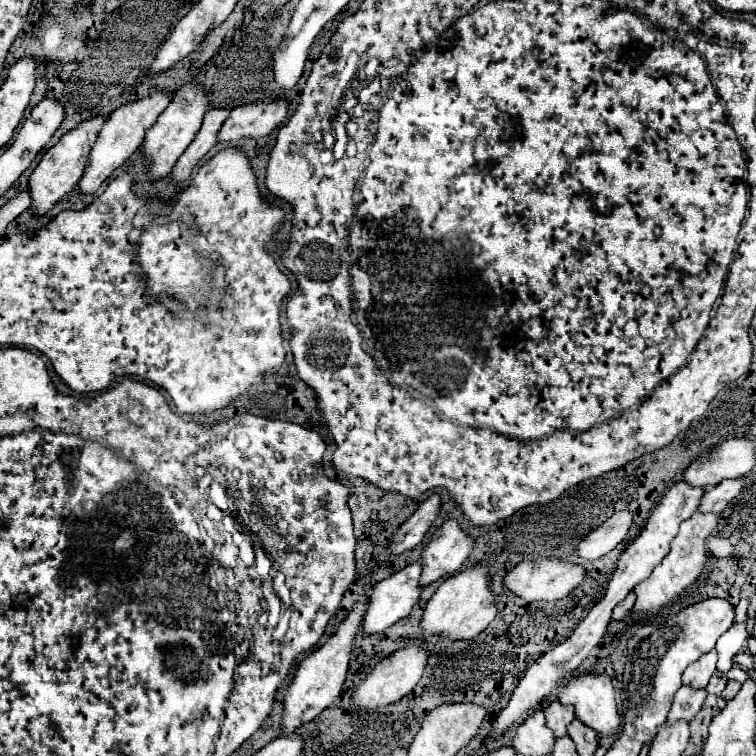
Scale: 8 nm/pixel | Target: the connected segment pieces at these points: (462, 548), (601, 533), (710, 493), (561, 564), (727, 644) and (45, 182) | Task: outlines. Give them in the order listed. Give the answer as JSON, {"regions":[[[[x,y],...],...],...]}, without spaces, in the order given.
{"regions":[[[[446,520],[422,550],[420,588],[458,572],[472,552],[472,538],[458,528],[456,520]]],[[[618,512],[610,520],[606,520],[600,528],[592,530],[576,548],[576,554],[582,556],[584,560],[592,562],[608,552],[612,552],[626,536],[626,530],[630,528],[634,520],[632,512]]],[[[740,478],[724,480],[718,486],[708,488],[702,496],[702,502],[698,504],[698,512],[716,512],[716,514],[720,514],[742,488],[744,488],[744,482]]],[[[544,558],[544,560],[536,560],[536,562],[522,562],[516,568],[512,568],[506,576],[504,576],[504,586],[516,594],[518,598],[524,598],[528,602],[548,602],[548,600],[560,600],[566,594],[570,594],[586,576],[586,570],[578,564],[570,564],[564,560],[556,560],[556,558]]],[[[747,619],[744,622],[733,625],[716,642],[715,649],[718,653],[717,670],[726,674],[733,665],[733,657],[739,653],[742,646],[747,646],[748,632]]],[[[96,116],[92,120],[82,122],[76,130],[70,130],[68,134],[64,134],[60,138],[60,142],[56,146],[52,146],[42,156],[42,160],[38,162],[38,166],[34,168],[34,172],[28,180],[28,192],[30,192],[30,198],[32,198],[32,206],[30,206],[32,216],[44,216],[56,202],[60,202],[70,190],[74,190],[76,182],[80,180],[80,176],[84,172],[84,166],[88,162],[88,154],[90,154],[94,142],[96,142],[104,122],[106,122],[104,116]]]]}

